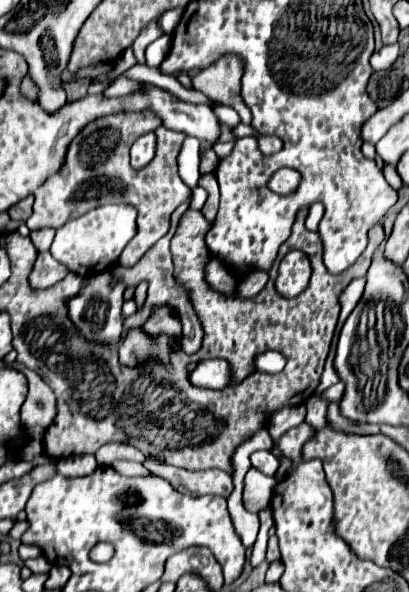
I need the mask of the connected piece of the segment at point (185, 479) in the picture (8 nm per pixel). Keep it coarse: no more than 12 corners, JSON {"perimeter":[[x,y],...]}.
{"perimeter":[[147,459],[151,473],[179,493],[227,497],[231,475],[221,469],[187,471]]}

